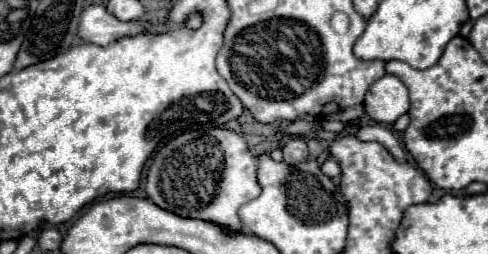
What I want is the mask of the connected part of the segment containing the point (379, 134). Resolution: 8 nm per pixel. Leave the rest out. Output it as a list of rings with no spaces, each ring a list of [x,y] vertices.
[[[368,125],[368,127],[360,127],[356,131],[356,137],[360,141],[376,141],[382,143],[398,161],[406,161],[406,153],[402,149],[402,145],[398,143],[398,139],[394,137],[394,133],[384,127],[384,125]]]

